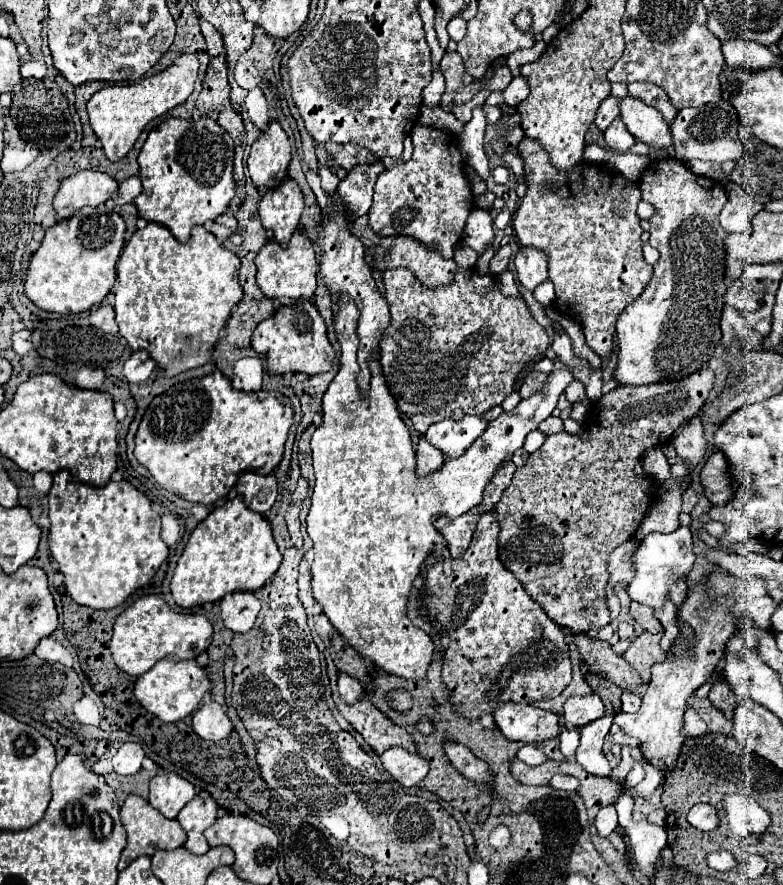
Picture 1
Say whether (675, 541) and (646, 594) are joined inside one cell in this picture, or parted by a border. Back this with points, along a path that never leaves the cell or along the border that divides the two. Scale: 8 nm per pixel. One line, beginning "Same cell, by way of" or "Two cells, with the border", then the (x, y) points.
Same cell, by way of (654, 565)

